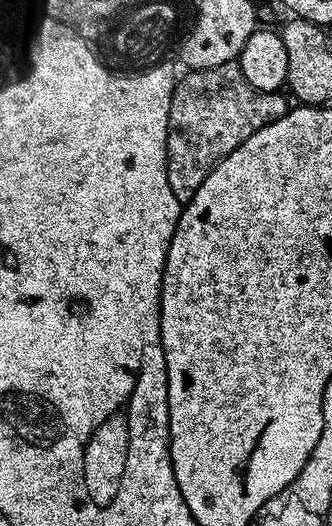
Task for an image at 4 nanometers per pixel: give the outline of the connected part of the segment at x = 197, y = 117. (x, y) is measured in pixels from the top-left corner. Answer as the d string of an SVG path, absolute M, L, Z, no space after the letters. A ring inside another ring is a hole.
M239 62L214 65L210 69L189 70L188 75L180 75L176 81L176 88L172 90L170 101L170 117L168 118L168 156L166 157L166 177L170 181L172 195L178 197L181 205L186 205L202 189L202 181L210 177L210 173L223 159L242 141L246 141L265 124L278 121L290 109L287 98L283 99L280 91L259 91L246 81L243 73L238 73Z

